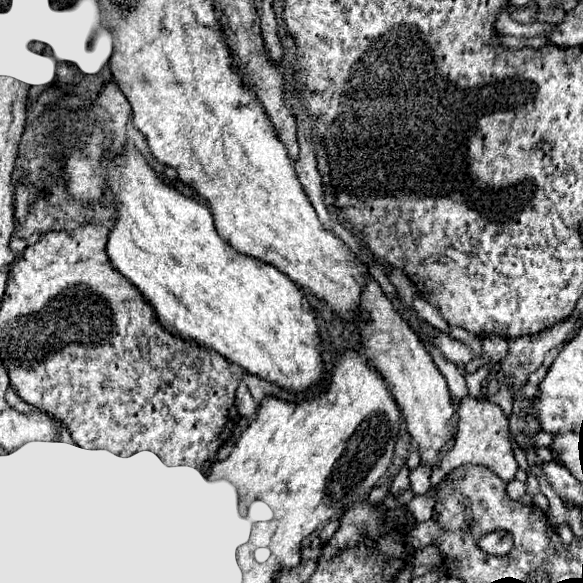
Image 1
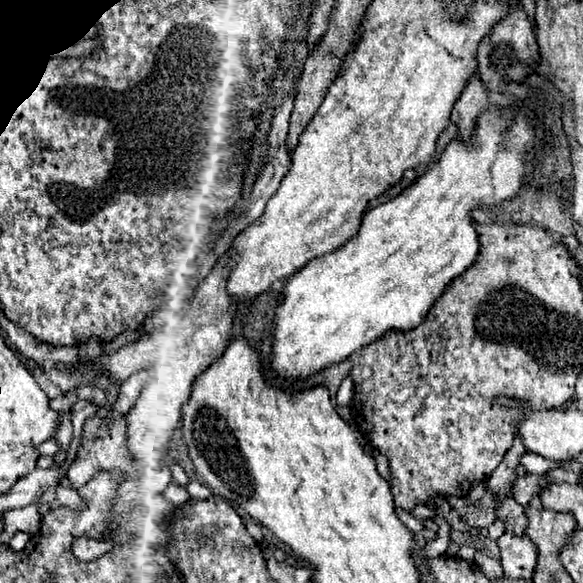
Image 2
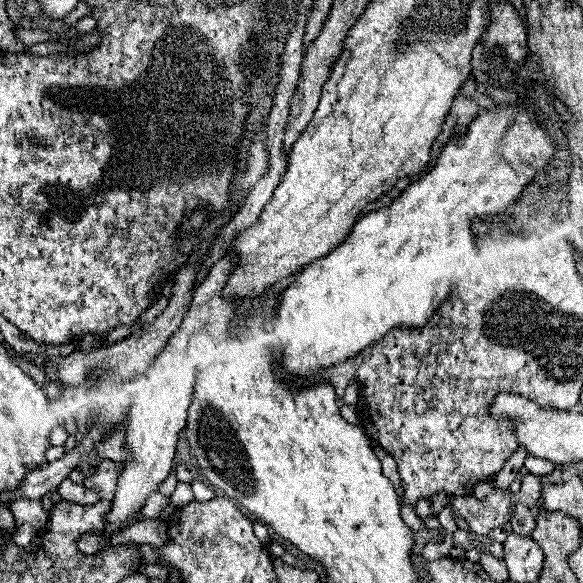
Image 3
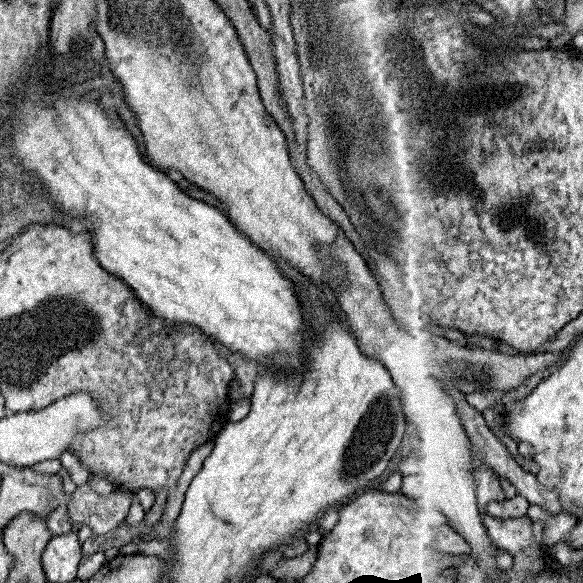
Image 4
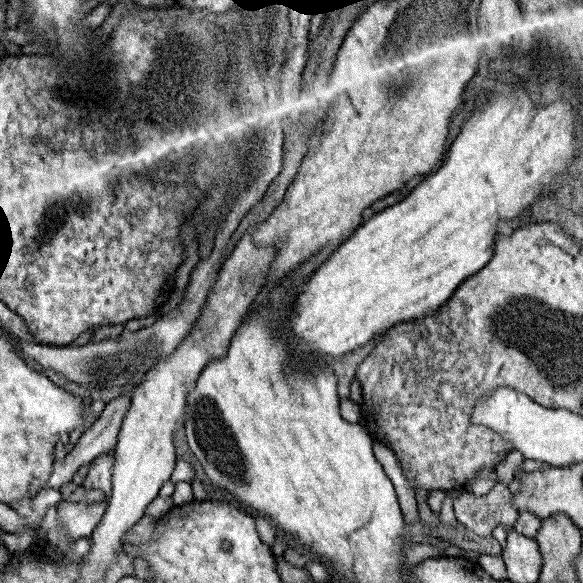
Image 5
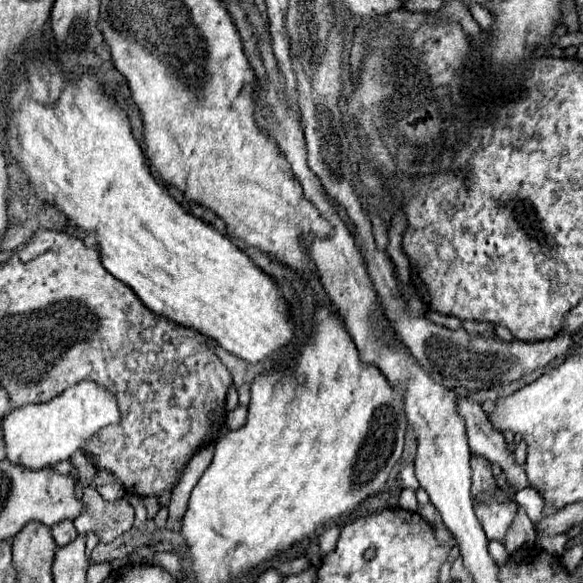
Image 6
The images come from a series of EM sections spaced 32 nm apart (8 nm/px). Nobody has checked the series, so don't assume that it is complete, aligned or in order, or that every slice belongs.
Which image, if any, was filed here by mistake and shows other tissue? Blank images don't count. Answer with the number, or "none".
none

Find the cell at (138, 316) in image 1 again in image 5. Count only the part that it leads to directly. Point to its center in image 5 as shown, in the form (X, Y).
(534, 319)

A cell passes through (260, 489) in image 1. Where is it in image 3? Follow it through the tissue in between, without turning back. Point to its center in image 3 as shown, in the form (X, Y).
(284, 452)

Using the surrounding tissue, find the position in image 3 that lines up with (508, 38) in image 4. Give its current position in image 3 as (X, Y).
(64, 43)

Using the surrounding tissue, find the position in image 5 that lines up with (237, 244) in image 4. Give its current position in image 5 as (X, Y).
(353, 249)

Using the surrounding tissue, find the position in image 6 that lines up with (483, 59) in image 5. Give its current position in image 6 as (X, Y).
(104, 53)

